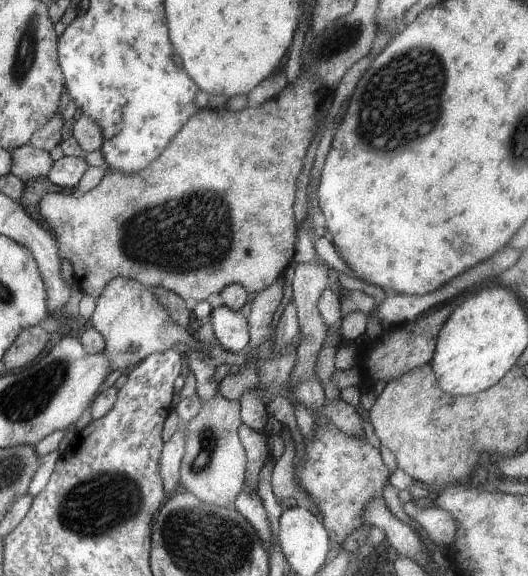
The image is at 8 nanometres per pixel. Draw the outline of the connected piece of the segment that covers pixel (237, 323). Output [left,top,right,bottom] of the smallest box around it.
[210,302,250,352]

